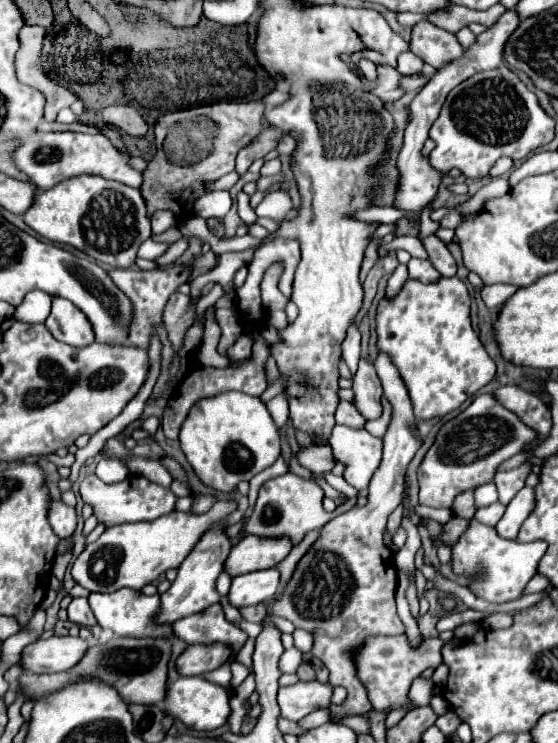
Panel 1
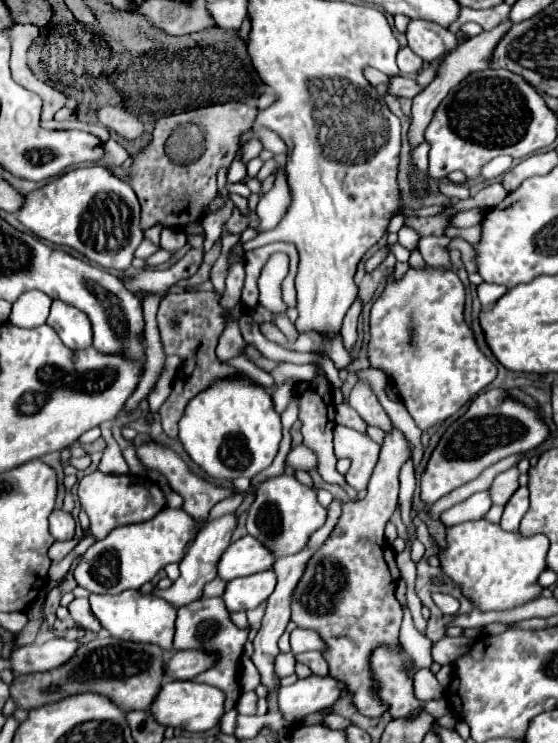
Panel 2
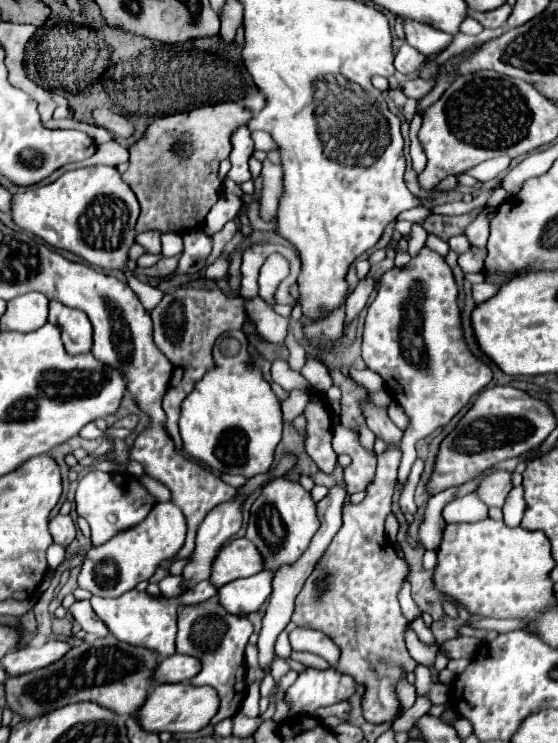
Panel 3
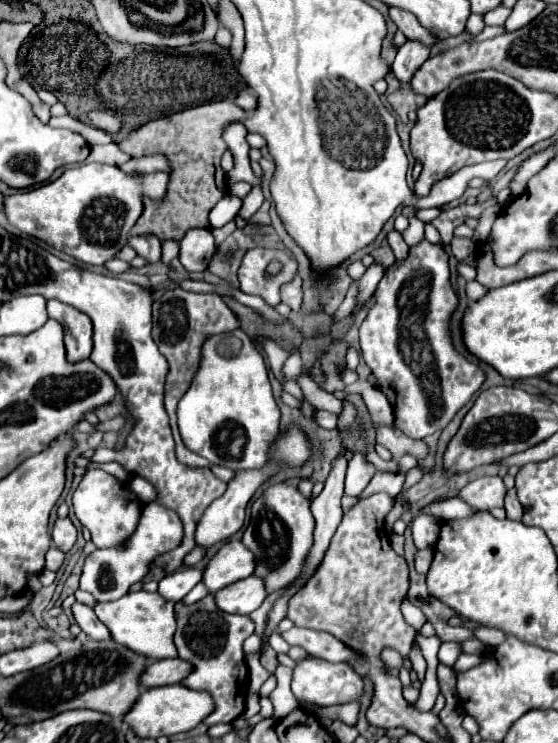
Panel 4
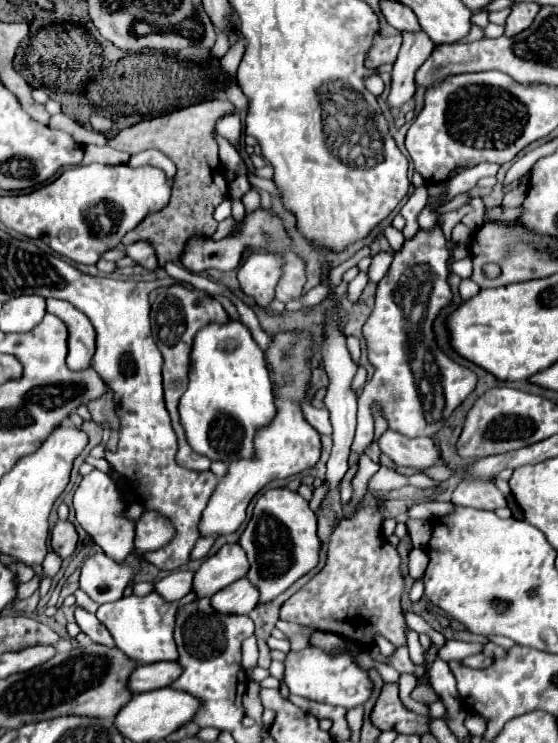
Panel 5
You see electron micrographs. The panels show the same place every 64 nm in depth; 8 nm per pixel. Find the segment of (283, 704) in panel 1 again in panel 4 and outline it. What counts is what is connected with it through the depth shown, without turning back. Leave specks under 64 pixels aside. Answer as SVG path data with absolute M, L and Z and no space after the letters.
M308 654L306 658L298 660L292 670L292 692L298 700L306 700L318 706L336 706L336 704L358 702L364 694L364 680L350 668L348 662L332 664L328 660Z

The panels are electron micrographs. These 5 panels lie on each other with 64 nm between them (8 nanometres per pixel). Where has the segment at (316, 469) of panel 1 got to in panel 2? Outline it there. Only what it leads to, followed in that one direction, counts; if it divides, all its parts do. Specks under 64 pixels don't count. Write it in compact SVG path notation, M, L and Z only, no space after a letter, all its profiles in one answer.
M303 444L290 450L286 458L286 465L290 465L294 470L312 470L317 469L318 461L316 454Z

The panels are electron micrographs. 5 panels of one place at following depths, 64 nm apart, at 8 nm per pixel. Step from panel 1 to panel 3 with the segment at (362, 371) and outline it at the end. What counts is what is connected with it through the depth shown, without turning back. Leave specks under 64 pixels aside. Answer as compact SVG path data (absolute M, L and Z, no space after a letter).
M366 398L366 406L364 406L364 416L366 416L368 428L370 428L378 438L382 438L388 446L400 444L400 440L402 440L402 430L386 416L384 410L372 406L372 402L370 402L368 398Z

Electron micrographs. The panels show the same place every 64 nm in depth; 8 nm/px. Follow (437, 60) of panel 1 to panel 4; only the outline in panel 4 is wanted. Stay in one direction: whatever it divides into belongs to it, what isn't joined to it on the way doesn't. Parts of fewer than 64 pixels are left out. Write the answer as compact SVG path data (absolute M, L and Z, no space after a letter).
M388 8L388 14L390 14L390 20L398 26L398 30L406 34L406 38L420 40L426 46L432 46L434 42L438 42L426 28L420 26L420 22L416 20L416 16L412 16L412 12L404 12L400 8Z

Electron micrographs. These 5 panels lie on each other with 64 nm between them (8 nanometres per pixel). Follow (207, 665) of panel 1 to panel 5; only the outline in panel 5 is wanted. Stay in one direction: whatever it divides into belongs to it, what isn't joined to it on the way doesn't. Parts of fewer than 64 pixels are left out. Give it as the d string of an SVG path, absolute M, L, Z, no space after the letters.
M156 662L156 664L142 664L136 670L132 670L128 678L128 690L132 694L158 690L164 686L170 686L180 676L180 666L176 662Z

